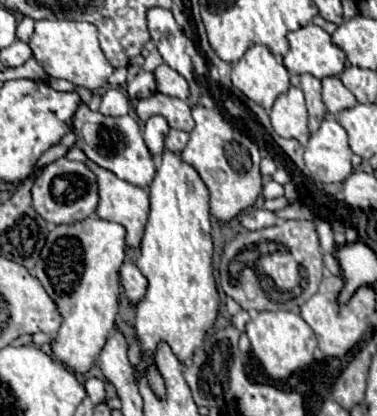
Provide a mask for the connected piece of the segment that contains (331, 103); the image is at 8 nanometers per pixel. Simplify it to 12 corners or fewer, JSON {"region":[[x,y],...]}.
{"region":[[336,76],[322,78],[328,112],[338,114],[358,104]]}

